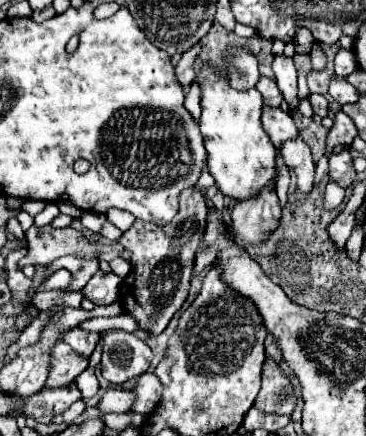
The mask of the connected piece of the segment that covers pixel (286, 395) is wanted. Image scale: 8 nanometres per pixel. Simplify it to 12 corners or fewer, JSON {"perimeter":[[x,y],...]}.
{"perimeter":[[264,360],[254,406],[290,416],[296,394],[290,378]]}

